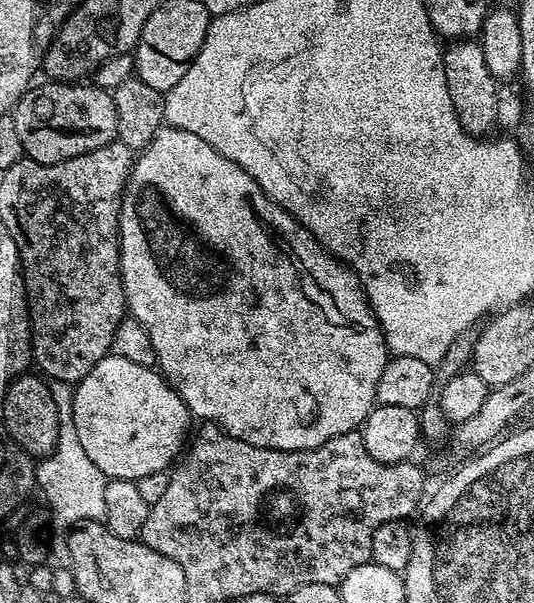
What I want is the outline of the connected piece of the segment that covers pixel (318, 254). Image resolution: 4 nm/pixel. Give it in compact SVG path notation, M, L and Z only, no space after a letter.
M169 125L152 137L152 141L133 160L133 167L123 189L122 208L119 211L120 273L126 294L126 309L129 318L144 327L155 350L157 370L166 378L166 383L184 401L195 420L215 423L248 445L260 445L277 451L303 451L316 449L332 437L340 437L356 431L365 423L376 406L376 381L384 373L388 358L386 338L374 310L366 299L362 282L346 264L326 251L318 239L304 225L294 220L276 201L272 201L260 189L260 185L240 169L228 157L216 153L208 141Z

